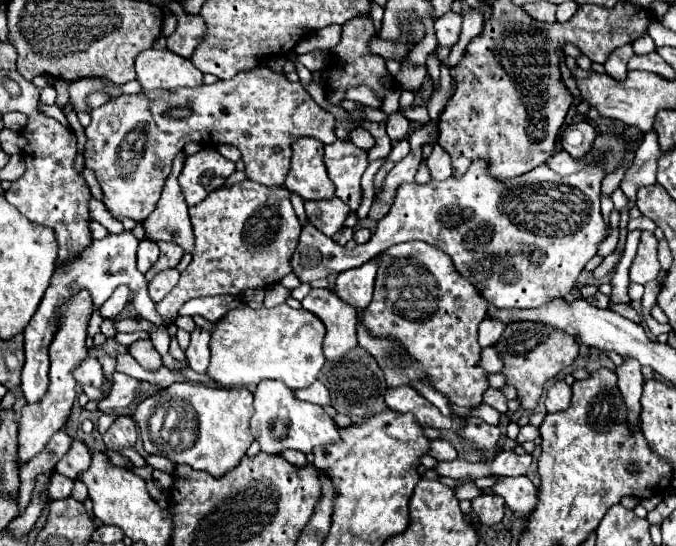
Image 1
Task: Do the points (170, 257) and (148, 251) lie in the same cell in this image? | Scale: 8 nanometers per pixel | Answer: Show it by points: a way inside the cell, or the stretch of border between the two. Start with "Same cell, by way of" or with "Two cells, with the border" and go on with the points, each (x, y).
Two cells, with the border (145, 274), (157, 263), (157, 260), (159, 259), (160, 248), (159, 246), (157, 246), (157, 243)

